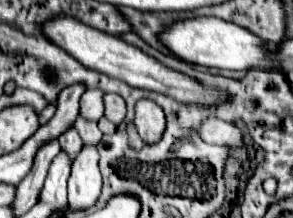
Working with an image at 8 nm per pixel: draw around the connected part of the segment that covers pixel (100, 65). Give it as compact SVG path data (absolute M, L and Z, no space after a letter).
M58 16L50 22L46 22L44 24L44 34L48 34L54 44L62 46L68 54L72 54L84 66L94 68L94 70L110 76L110 78L122 80L128 86L158 92L158 94L166 94L170 98L174 98L176 102L194 104L194 106L200 106L200 108L218 108L218 106L230 102L230 94L226 90L216 88L216 86L206 86L198 78L192 78L192 76L188 76L180 70L164 66L160 60L144 54L140 48L136 48L136 46L132 46L132 44L128 44L128 42L116 38L116 36L98 32L98 30L94 30L94 28L82 24L82 22L76 22L74 18Z

